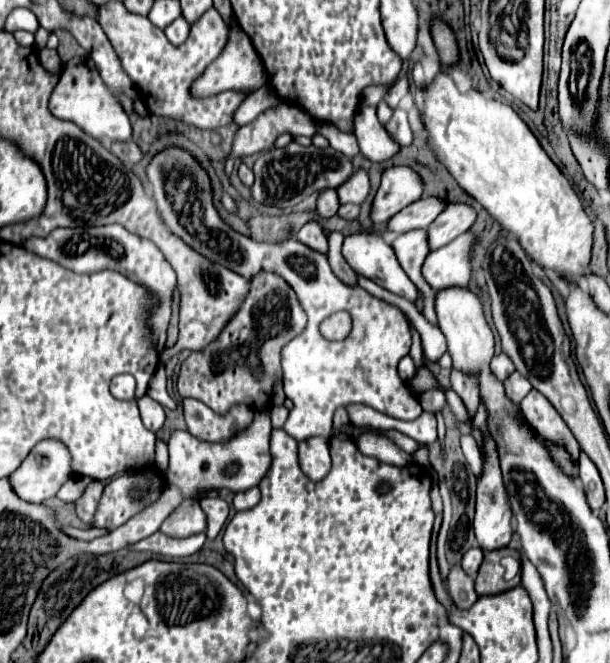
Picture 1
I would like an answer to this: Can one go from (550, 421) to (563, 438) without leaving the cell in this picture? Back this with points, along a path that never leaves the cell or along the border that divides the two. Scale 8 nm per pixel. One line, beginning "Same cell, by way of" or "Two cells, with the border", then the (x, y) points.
Same cell, by way of (552, 432)

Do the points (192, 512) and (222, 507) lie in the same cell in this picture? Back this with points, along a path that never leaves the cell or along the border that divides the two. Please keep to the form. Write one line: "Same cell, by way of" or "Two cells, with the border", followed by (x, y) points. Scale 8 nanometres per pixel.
Two cells, with the border (200, 499), (201, 507), (203, 508), (205, 515), (207, 516), (207, 529), (205, 534)

